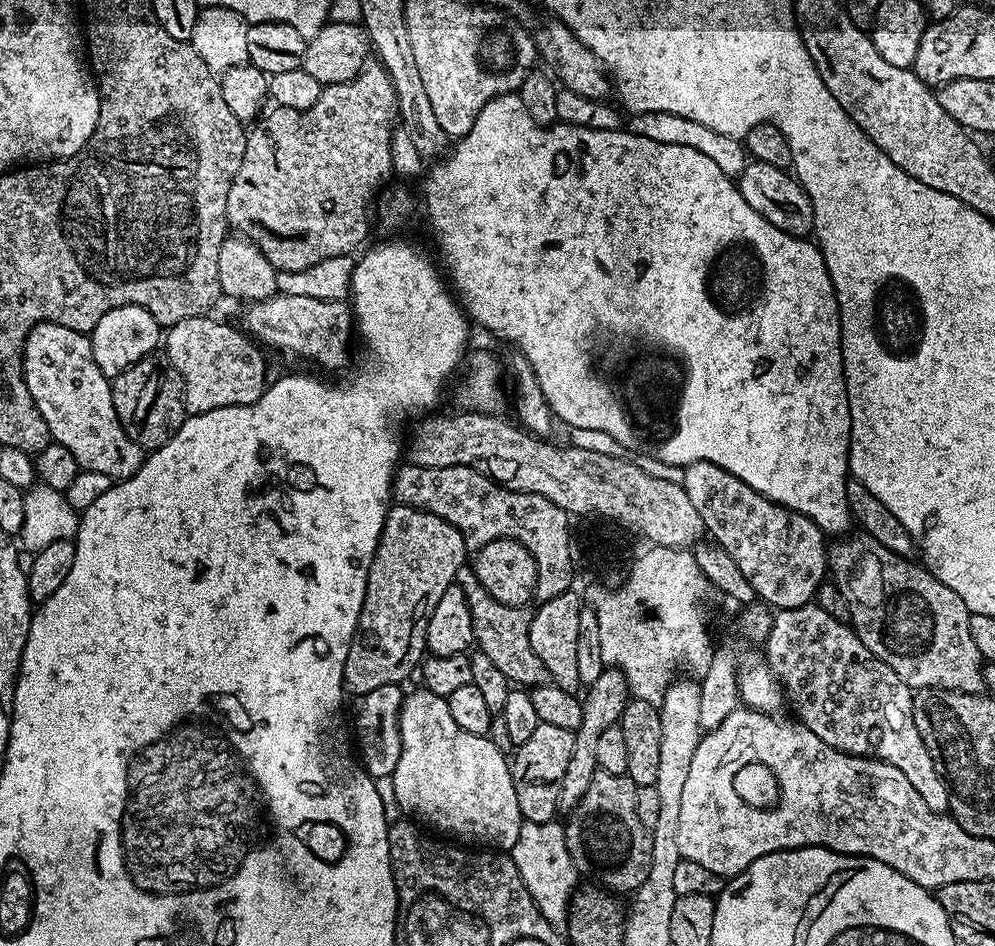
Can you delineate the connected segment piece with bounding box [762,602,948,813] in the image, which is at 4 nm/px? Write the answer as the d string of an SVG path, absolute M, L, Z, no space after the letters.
M815 602L803 604L797 608L782 608L773 615L772 629L762 648L763 655L770 658L767 666L780 685L784 688L785 697L796 707L795 715L826 746L834 746L852 756L870 756L885 760L890 766L898 766L902 774L906 774L910 786L922 794L922 802L932 812L948 812L948 784L936 769L934 758L930 758L930 750L926 750L926 742L922 742L922 734L918 734L918 726L914 726L912 713L912 693L909 688L886 662L882 662L865 646L851 627L838 618L830 618L826 610L822 610Z

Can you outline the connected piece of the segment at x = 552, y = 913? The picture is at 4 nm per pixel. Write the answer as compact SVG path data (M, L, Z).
M524 820L518 830L518 842L510 849L514 866L518 866L518 874L522 874L522 882L526 882L526 890L530 890L530 898L538 906L542 918L550 922L557 930L568 927L568 905L572 903L572 894L577 891L577 861L572 851L566 846L564 824L550 822L530 822Z

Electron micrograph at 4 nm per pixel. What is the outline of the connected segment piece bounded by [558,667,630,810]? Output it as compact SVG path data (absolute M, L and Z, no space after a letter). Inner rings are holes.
M605 667L604 672L598 674L598 679L587 685L582 696L582 726L578 726L578 730L575 732L574 754L570 754L570 763L566 765L566 774L562 774L562 782L558 786L561 809L576 808L582 794L586 794L590 781L598 771L598 757L595 756L594 749L598 747L598 741L602 738L602 730L619 724L620 715L628 705L629 699L628 683L617 668Z

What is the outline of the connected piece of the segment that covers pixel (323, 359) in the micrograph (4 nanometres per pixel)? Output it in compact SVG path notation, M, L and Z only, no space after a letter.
M277 294L256 303L249 303L246 309L248 313L244 320L248 323L247 331L254 332L262 341L281 348L284 352L293 352L296 356L309 356L314 363L321 364L324 368L340 368L347 362L348 339L354 336L351 303L322 298L298 298L298 294Z

